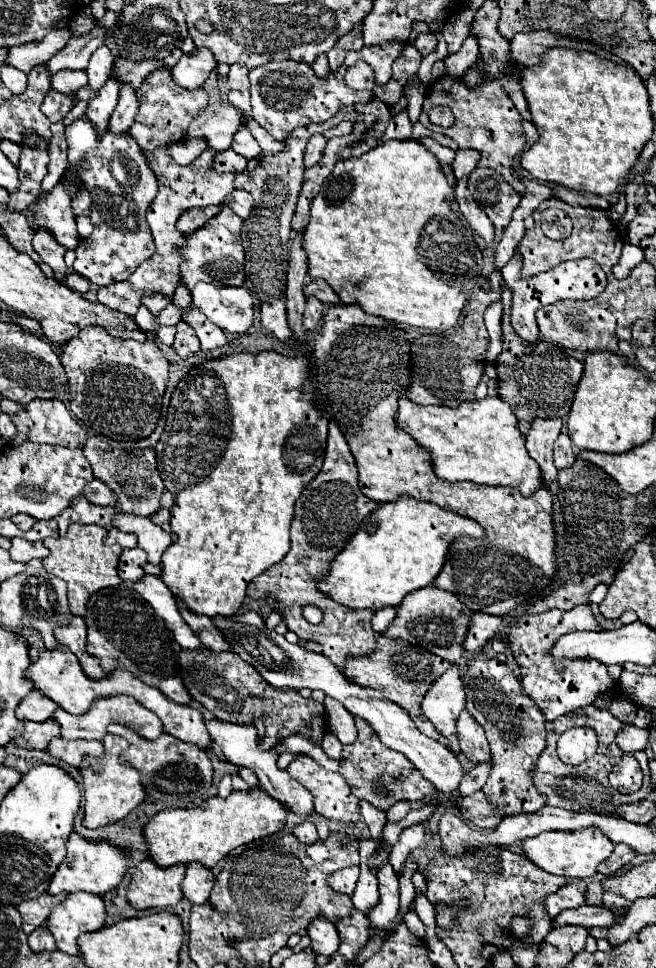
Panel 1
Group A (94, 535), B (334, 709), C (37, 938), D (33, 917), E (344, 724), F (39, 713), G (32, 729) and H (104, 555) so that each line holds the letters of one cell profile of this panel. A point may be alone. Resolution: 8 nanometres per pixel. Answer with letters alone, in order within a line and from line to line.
A H
B E
C
D
F
G

